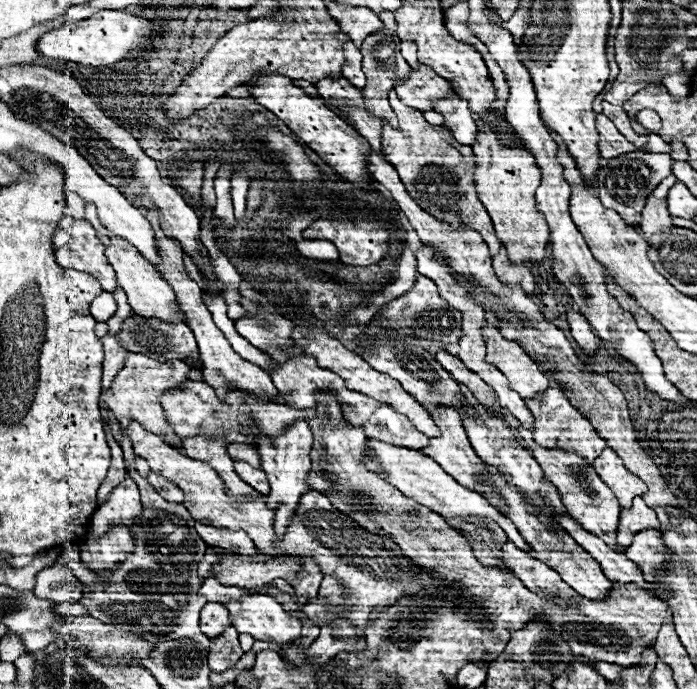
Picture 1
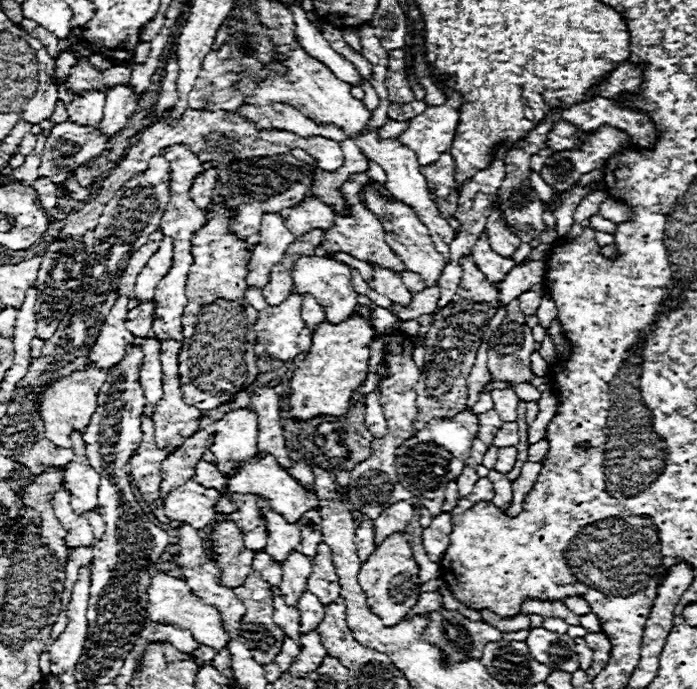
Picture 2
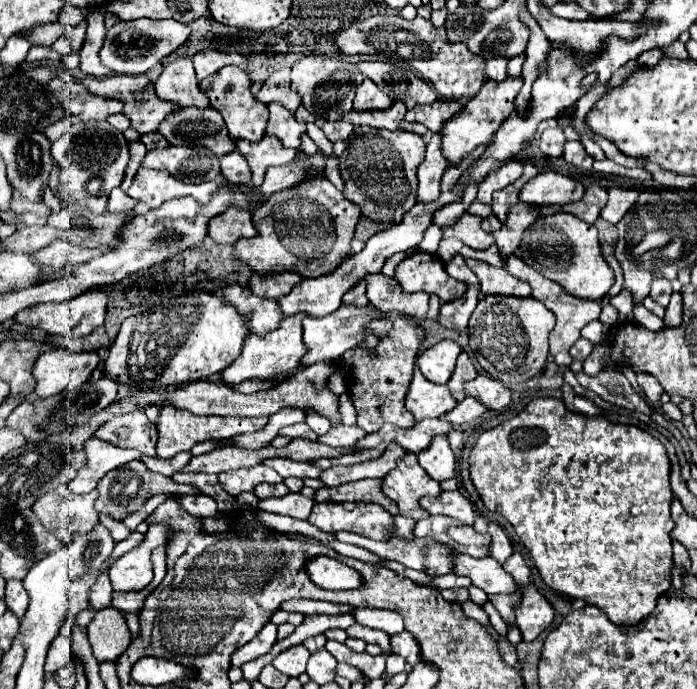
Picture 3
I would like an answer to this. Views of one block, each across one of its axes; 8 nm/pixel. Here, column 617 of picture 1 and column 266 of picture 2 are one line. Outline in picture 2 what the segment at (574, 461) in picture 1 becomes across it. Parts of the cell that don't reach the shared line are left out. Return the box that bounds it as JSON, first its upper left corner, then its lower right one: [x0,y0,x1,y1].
[256,496,302,564]

